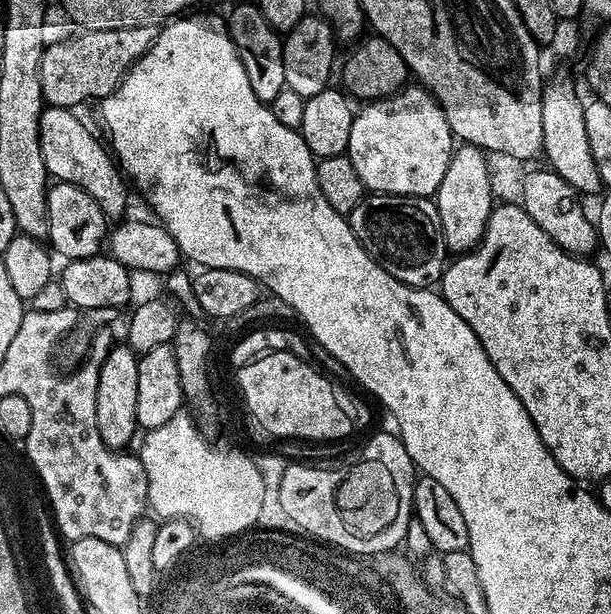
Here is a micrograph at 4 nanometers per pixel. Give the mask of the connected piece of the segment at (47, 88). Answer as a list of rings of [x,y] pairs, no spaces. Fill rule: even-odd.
[[[155,24],[135,25],[121,29],[89,29],[77,32],[77,37],[65,41],[45,44],[40,64],[40,82],[45,106],[53,105],[63,109],[75,110],[76,105],[91,97],[103,99],[124,82],[135,65],[146,55],[154,42],[158,29]]]

